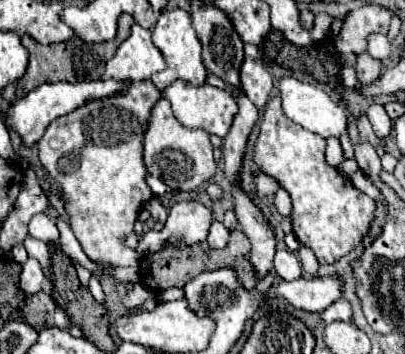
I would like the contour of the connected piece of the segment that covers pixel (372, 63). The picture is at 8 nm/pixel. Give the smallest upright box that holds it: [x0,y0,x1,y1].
[355,52,383,84]

